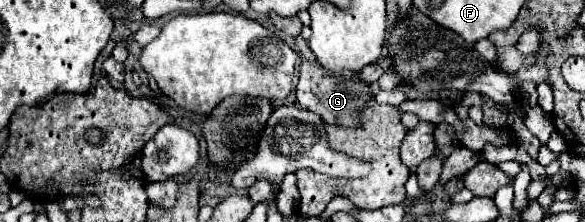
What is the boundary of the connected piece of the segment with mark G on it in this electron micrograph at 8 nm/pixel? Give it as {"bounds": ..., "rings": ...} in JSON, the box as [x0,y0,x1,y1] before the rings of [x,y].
{"bounds":[294,36,372,126],"rings":[[[302,36],[294,38],[294,50],[300,54],[300,76],[298,76],[298,86],[296,86],[296,100],[300,108],[312,110],[324,118],[328,124],[344,124],[344,126],[356,126],[358,124],[358,110],[372,100],[370,86],[358,82],[356,72],[344,72],[340,76],[332,76],[328,70],[324,70],[312,50],[308,48],[306,40]]]}

